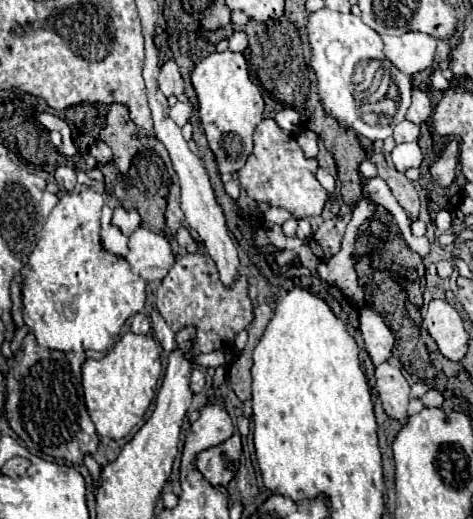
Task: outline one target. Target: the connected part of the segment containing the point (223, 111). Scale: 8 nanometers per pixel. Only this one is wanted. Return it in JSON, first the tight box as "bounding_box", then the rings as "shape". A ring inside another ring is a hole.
{"bounding_box":[192,52,264,172],"shape":[[[214,52],[206,56],[192,72],[192,84],[198,96],[198,116],[206,132],[208,146],[216,156],[220,172],[238,172],[252,152],[252,134],[264,114],[260,88],[250,80],[246,58],[238,52]]]}

